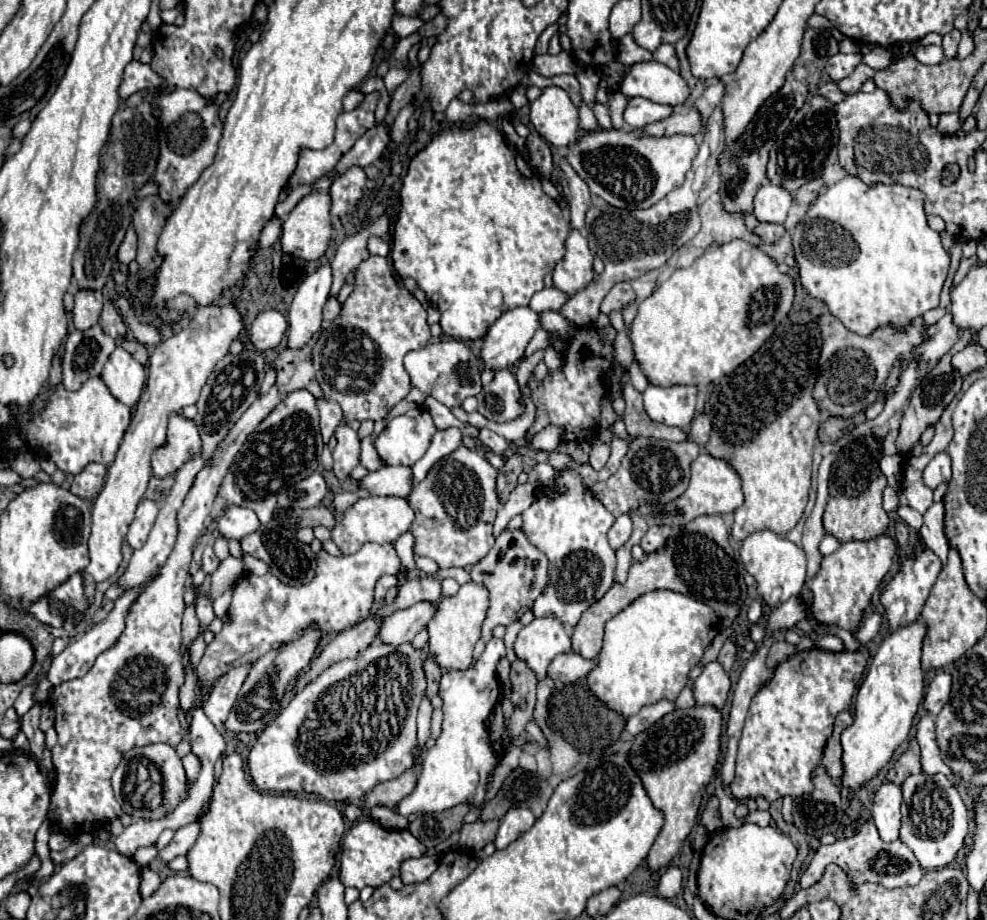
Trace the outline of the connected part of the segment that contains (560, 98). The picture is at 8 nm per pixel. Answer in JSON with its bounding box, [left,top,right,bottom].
[531,86,579,148]

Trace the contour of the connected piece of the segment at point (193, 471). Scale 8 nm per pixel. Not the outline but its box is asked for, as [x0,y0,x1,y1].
[119,454,203,590]

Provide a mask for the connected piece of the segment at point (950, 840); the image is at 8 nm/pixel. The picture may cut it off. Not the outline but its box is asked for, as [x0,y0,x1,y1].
[901,774,969,870]

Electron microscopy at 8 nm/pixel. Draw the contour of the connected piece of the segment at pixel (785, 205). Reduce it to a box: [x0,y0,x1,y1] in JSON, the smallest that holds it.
[755,180,793,224]

